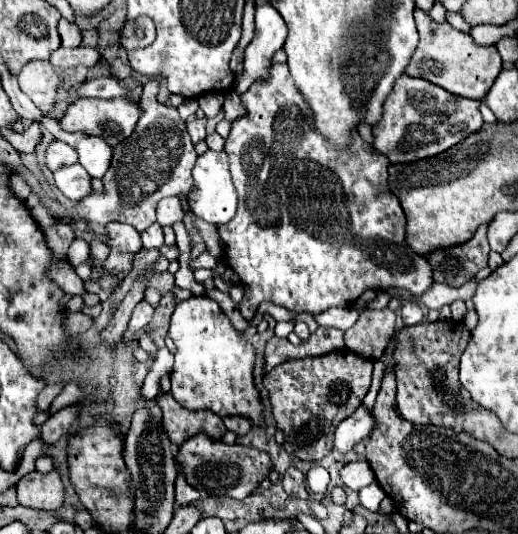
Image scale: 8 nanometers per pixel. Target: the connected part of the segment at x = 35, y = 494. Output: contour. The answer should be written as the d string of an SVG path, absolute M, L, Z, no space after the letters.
M53 469L47 474L33 471L17 483L17 499L23 507L39 511L55 511L63 505L63 485L59 472Z

